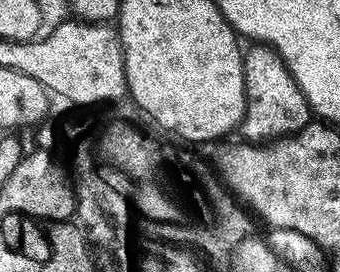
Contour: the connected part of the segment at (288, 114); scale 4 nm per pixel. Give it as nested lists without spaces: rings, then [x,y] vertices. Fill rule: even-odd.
[[[255,43],[250,48],[243,55],[245,111],[241,126],[242,140],[247,143],[266,143],[302,132],[306,125],[312,124],[313,114],[289,67],[279,52],[268,45]]]

